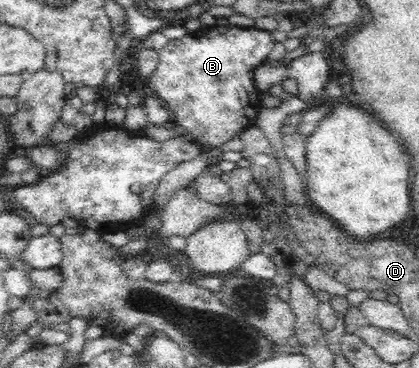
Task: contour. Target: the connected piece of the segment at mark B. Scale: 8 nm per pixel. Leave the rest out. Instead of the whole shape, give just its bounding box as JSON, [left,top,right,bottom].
[147,25,275,149]

